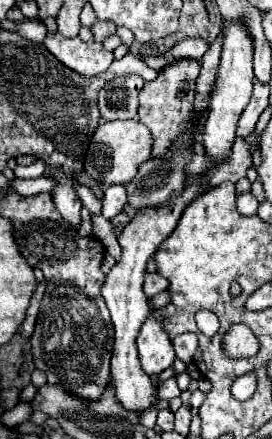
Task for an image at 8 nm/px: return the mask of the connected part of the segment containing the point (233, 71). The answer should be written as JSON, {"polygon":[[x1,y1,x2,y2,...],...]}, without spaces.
{"polygon":[[223,21,223,51,219,59,217,79,211,89,209,109,207,117,203,119,203,131,201,131,201,143,205,147,205,155,209,159,215,159,215,163,227,161,227,155,231,155,231,145,235,141,235,129,237,121,249,103,251,89,253,89,253,65,251,65,251,53,253,53,253,41,247,37,247,29,239,29,235,21]]}

